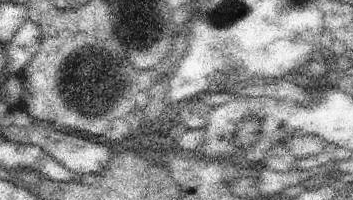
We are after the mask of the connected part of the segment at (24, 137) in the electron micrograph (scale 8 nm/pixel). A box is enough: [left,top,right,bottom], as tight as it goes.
[18,122,114,176]

